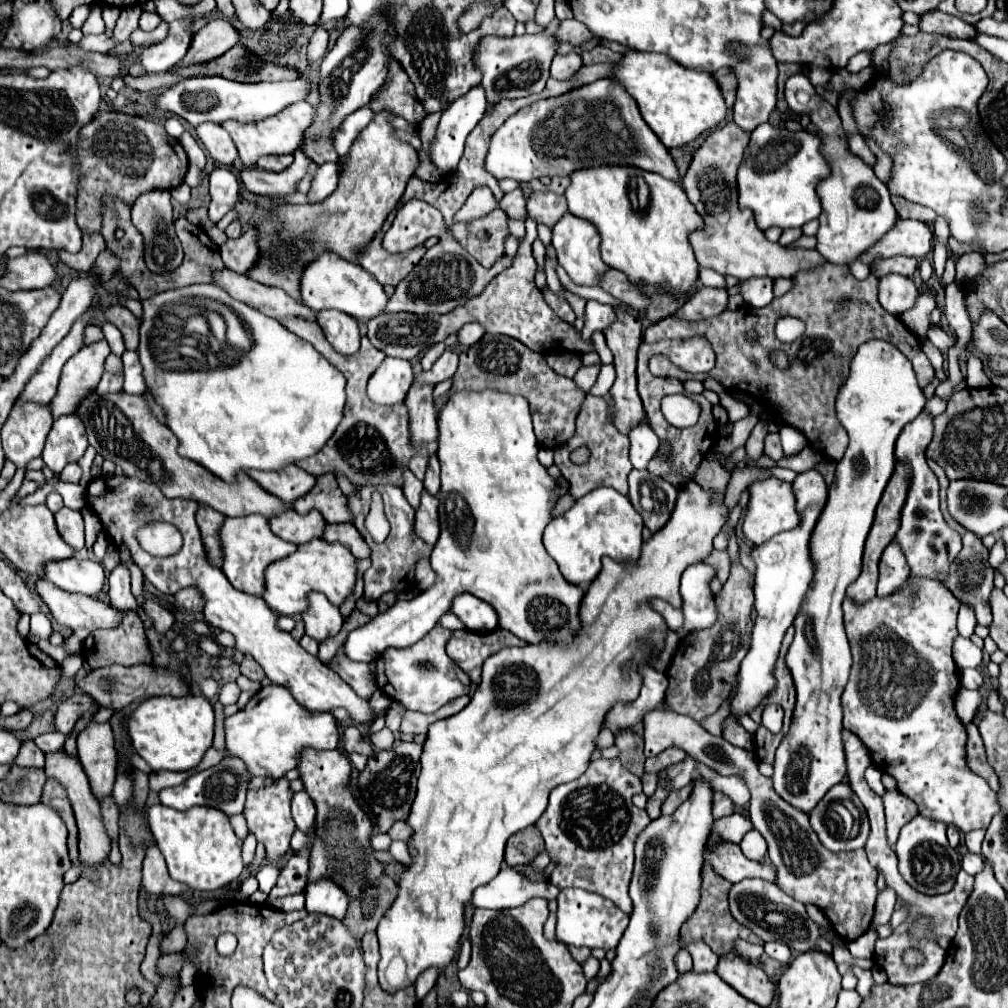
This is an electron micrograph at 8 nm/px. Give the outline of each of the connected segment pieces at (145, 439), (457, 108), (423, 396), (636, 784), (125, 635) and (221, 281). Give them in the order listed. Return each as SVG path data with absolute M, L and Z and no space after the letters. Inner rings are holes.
M91 392L77 412L79 418L83 418L83 424L87 428L89 444L107 460L115 462L125 476L135 476L139 480L153 482L161 488L161 492L167 498L185 498L193 500L197 504L209 506L225 516L249 516L249 514L261 514L267 520L273 516L279 516L283 510L293 510L291 504L279 500L277 496L263 490L257 482L253 482L245 472L239 474L235 484L223 482L215 474L211 474L201 464L179 456L179 440L167 426L161 426L157 418L147 408L147 402L143 396L131 396L125 392L119 394L107 394L99 398L95 392Z
M481 84L457 98L441 116L437 136L431 144L431 162L443 172L457 170L465 138L477 126L487 108L487 96Z
M413 384L405 406L411 414L411 438L413 442L437 440L437 410L433 402L435 384Z
M597 758L589 764L585 774L569 784L557 786L549 796L549 806L543 812L543 816L535 822L539 828L545 850L555 864L555 870L549 876L549 882L553 886L561 888L583 888L587 892L601 894L603 898L613 900L623 912L631 912L631 898L627 894L627 882L631 882L631 870L633 870L633 844L637 834L651 822L645 810L639 810L633 806L631 796L641 792L641 780L625 770L619 760L605 760Z
M125 610L123 622L117 628L95 630L95 634L83 642L81 652L91 668L103 668L109 664L135 666L151 658L143 620L135 610Z
M223 270L213 274L215 284L221 286L225 292L229 292L233 298L239 298L239 302L245 302L251 308L257 308L259 312L273 316L277 320L295 316L309 322L317 322L317 314L307 308L305 304L293 300L289 294L285 294L279 288L271 288L265 284L259 284L245 274L235 274L231 270Z

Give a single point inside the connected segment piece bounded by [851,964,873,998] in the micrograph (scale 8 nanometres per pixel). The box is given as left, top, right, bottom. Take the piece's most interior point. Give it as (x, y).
(865, 981)

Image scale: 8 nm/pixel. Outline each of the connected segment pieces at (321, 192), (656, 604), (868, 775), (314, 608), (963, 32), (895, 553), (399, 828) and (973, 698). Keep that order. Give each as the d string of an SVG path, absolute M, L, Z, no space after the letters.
M327 162L327 164L319 166L319 170L311 182L311 188L307 192L309 204L323 202L327 196L331 196L333 190L337 188L337 182L339 182L339 166L337 164Z
M651 600L651 606L653 606L657 612L661 612L661 616L665 616L670 630L677 631L683 625L684 616L681 610L677 610L677 608L669 606L667 602L661 602L661 600Z
M869 766L869 768L865 770L865 780L867 780L867 784L869 784L879 796L885 792L885 788L883 788L883 784L881 784L881 770L879 770L879 768Z
M311 594L311 606L303 612L305 634L323 642L335 636L343 626L343 616L339 614L337 606L331 606L323 594Z
M931 10L931 14L923 14L919 28L923 32L937 32L943 36L953 36L953 38L965 38L965 40L975 40L977 30L975 26L967 24L965 20L957 16L943 14L939 10Z
M891 542L879 562L879 586L877 596L893 594L903 582L909 578L909 566L905 562L905 554L899 544Z
M395 822L395 826L391 826L391 830L389 830L389 836L393 840L409 842L409 838L413 836L413 830L411 830L411 826L407 826L407 822Z
M961 690L961 694L957 696L957 702L955 702L957 716L961 718L963 724L973 722L979 706L981 706L981 692L979 690Z

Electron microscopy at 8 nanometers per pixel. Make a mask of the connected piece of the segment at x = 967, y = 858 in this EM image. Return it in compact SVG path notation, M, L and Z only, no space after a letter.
M965 852L963 858L961 858L961 866L963 866L963 870L965 870L967 874L975 876L975 874L979 874L979 872L983 870L983 858L981 858L979 854Z

